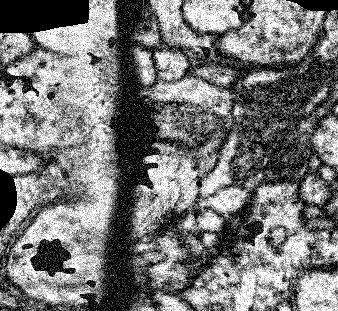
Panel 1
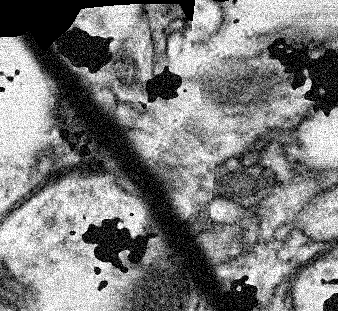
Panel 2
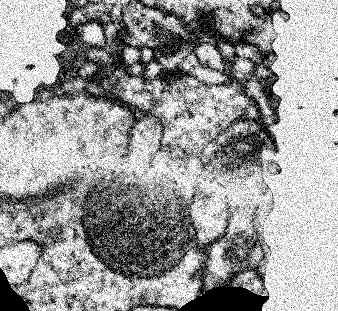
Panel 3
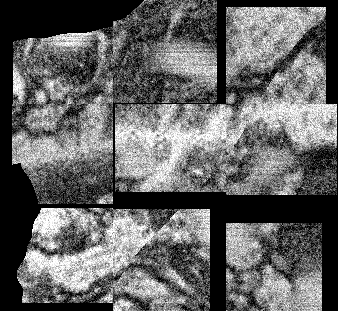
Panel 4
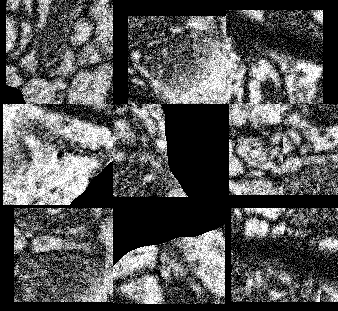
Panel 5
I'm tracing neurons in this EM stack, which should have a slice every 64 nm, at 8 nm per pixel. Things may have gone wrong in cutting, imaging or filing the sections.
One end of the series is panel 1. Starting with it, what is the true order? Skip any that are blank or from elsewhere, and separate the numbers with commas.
1, 3, 2, 5, 4

